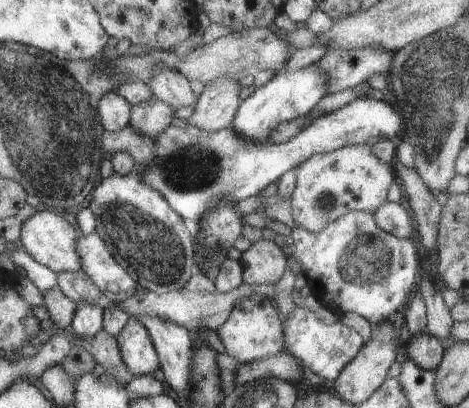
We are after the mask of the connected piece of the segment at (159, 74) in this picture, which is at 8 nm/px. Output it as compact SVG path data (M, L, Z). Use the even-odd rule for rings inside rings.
M156 69L154 76L145 83L154 92L157 99L169 103L174 109L195 106L200 96L191 89L190 80L180 72L165 69Z

